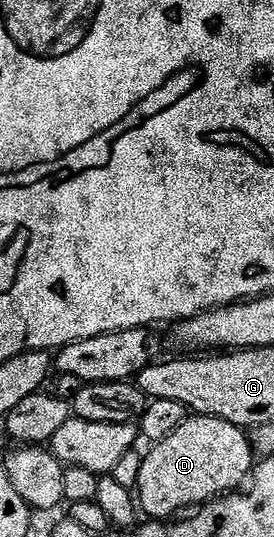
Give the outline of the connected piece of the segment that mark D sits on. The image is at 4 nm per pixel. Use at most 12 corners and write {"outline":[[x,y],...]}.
{"outline":[[189,416],[155,443],[135,486],[168,520],[241,489],[254,446],[241,427]]}

